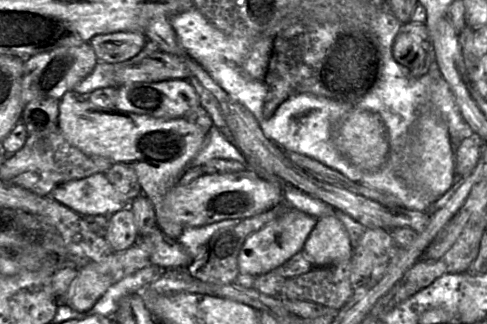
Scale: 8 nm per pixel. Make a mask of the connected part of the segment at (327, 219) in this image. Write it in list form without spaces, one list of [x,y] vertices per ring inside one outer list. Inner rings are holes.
[[[336,212],[318,217],[303,248],[314,267],[350,260],[353,249],[349,236]]]

